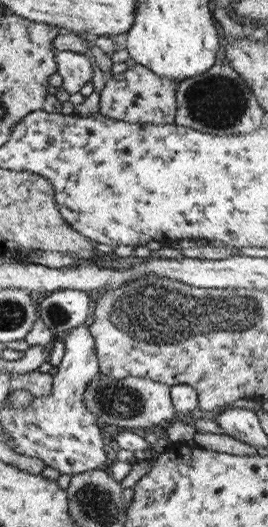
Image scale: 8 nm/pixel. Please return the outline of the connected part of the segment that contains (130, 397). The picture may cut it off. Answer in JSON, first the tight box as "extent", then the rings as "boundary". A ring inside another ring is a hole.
{"extent":[84,373,177,431],"boundary":[[[102,373],[94,376],[92,382],[84,390],[86,408],[97,419],[102,418],[108,425],[128,428],[133,431],[143,431],[145,428],[156,427],[159,424],[175,418],[177,411],[171,399],[171,386],[150,380],[150,378],[128,377],[112,378]]]}

